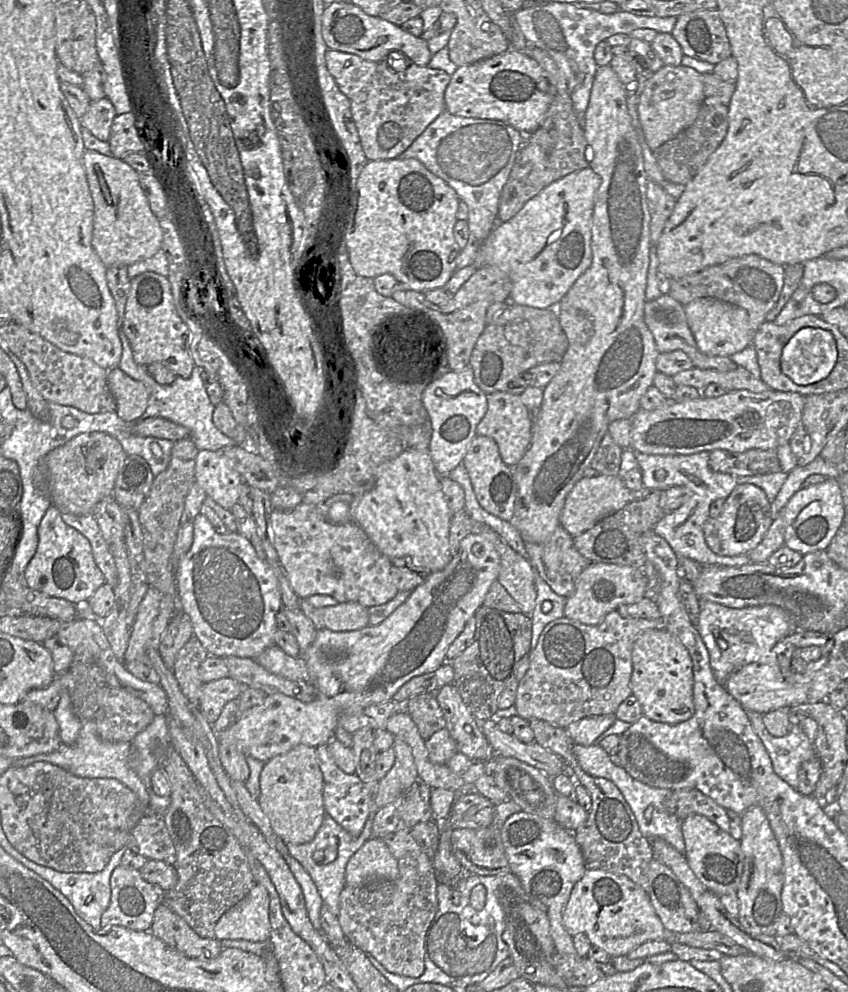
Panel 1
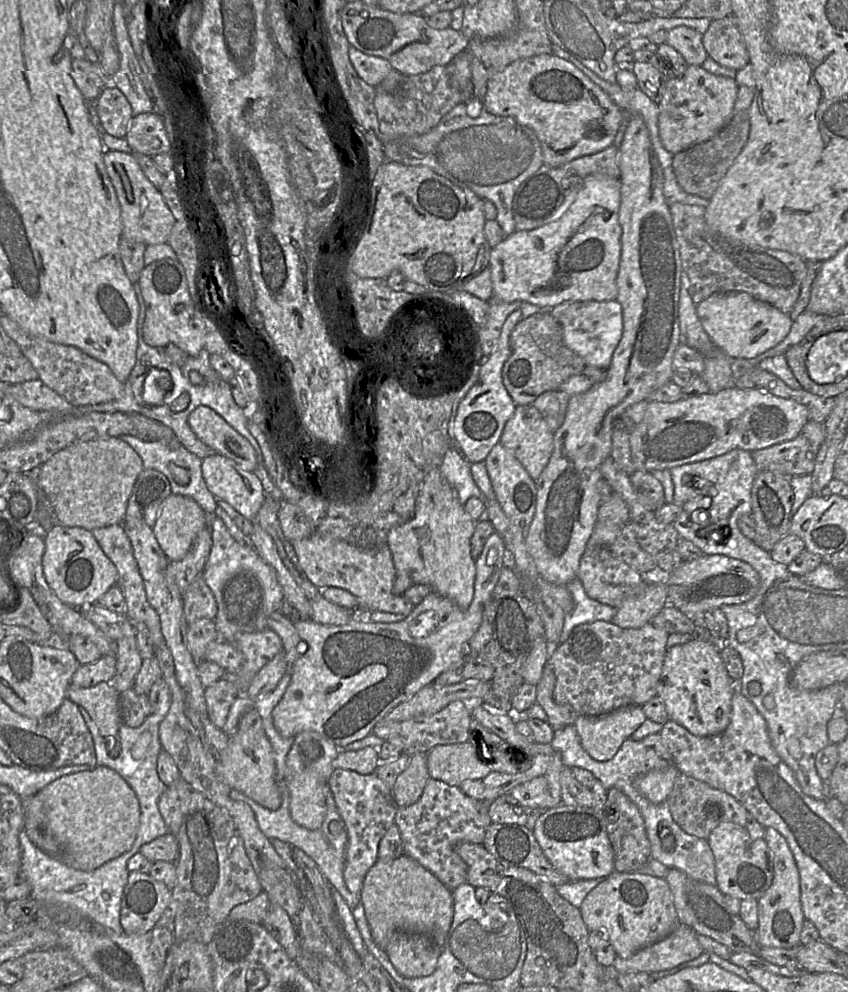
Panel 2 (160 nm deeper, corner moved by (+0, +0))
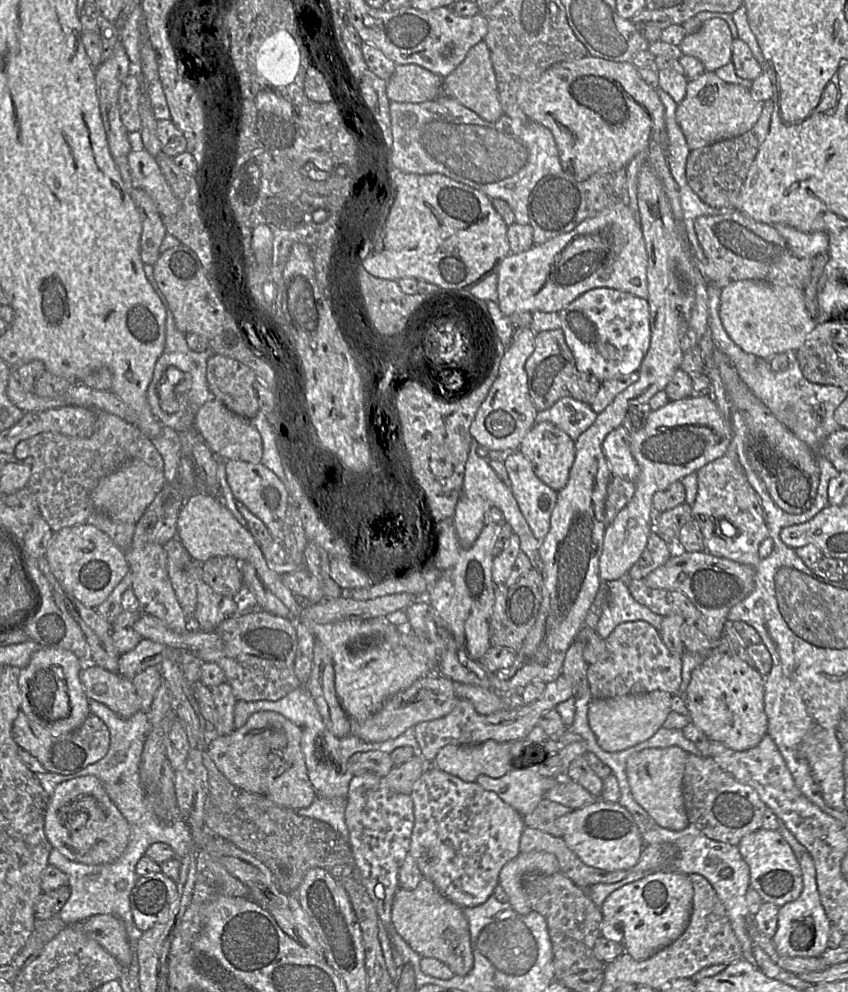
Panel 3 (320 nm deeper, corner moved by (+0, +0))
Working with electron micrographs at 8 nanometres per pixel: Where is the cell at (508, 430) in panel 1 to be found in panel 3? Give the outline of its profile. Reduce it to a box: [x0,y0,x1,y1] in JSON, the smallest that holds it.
[518,423,575,491]

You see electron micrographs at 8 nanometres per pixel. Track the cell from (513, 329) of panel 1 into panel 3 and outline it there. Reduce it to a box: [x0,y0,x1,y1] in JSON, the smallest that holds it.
[525,329,601,411]

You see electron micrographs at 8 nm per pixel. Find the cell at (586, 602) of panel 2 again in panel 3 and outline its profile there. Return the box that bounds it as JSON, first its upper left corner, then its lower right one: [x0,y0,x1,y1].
[595,580,663,639]

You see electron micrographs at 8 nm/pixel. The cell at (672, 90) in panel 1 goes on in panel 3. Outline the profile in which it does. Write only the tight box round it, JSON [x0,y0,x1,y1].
[675,71,763,151]

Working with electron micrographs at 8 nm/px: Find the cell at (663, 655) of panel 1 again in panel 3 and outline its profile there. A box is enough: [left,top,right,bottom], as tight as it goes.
[681,653,768,751]

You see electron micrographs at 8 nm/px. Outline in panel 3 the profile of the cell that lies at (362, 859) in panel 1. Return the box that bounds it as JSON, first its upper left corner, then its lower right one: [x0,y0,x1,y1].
[391,877,473,975]

